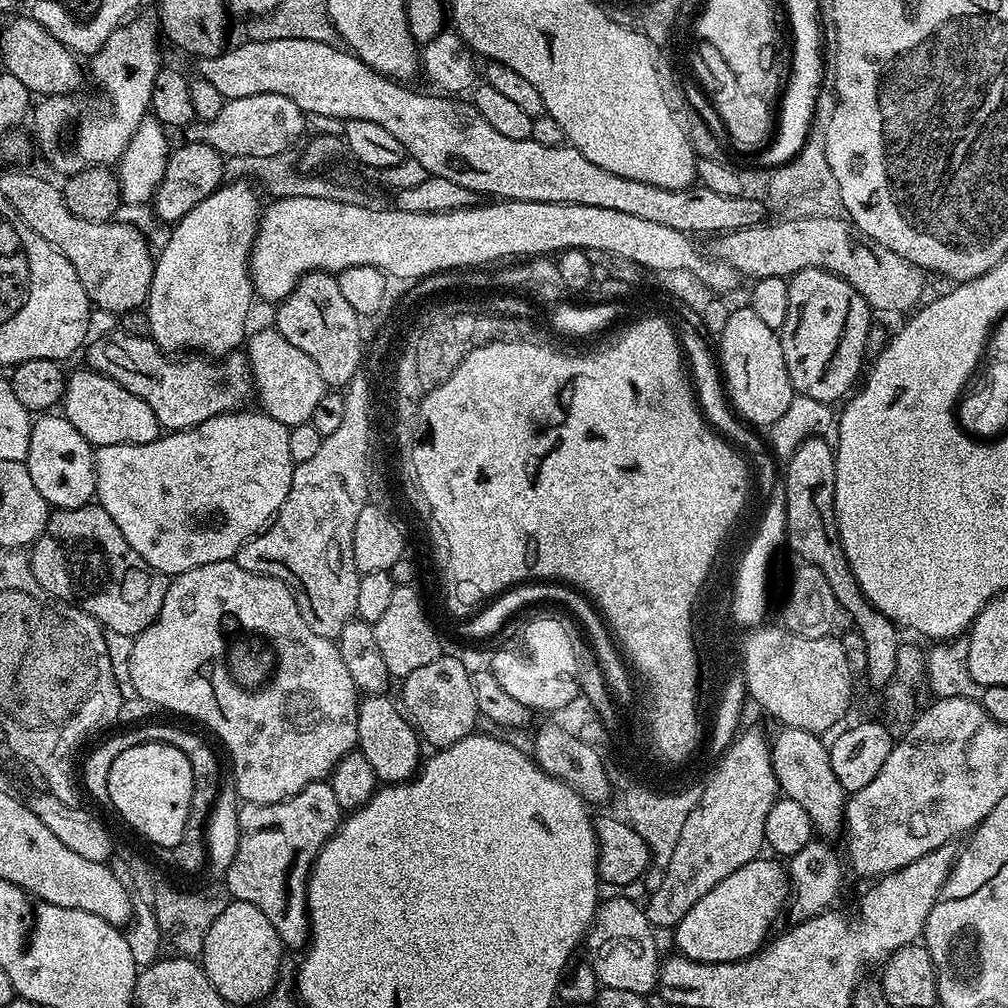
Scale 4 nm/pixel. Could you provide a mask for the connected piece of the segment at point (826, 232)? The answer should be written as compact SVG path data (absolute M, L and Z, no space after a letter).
M835 214L827 216L797 215L795 219L780 220L777 224L761 222L753 224L751 228L725 231L719 237L719 240L721 239L719 259L725 260L728 265L735 268L741 277L752 276L753 281L771 276L791 278L798 270L806 270L807 268L833 272L838 278L850 282L850 286L854 286L854 290L858 290L858 294L862 294L862 298L868 300L869 308L876 314L880 314L880 312L904 312L903 314L908 314L921 303L920 295L924 292L924 279L926 279L924 269L916 264L911 264L906 258L894 254L894 250L890 250L886 246L873 244L863 232L857 229L855 224L847 219L844 219L845 221L839 220Z

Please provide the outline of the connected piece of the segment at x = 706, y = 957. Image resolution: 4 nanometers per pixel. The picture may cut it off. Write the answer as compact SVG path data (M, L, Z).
M754 859L746 862L741 869L734 870L685 912L674 929L675 951L679 955L694 962L721 964L744 960L760 951L769 939L768 931L771 930L772 923L779 918L783 908L785 911L790 900L787 871L781 865L779 868L775 859L764 859Z

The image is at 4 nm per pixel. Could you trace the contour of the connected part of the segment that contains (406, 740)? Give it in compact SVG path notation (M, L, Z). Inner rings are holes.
M368 694L358 706L358 750L374 766L374 774L380 782L403 782L412 779L422 764L421 739L416 734L401 705L388 694Z

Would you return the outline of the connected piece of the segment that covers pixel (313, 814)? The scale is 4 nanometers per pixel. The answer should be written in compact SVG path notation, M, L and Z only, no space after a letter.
M316 780L303 788L289 800L273 804L240 804L238 814L240 837L238 838L238 854L234 854L234 862L230 862L230 870L226 877L226 887L232 900L250 902L250 906L258 906L266 918L270 918L270 926L278 930L278 938L285 949L303 949L310 940L310 921L308 918L308 878L312 871L312 863L322 850L322 846L342 823L340 803L334 799L331 783Z

